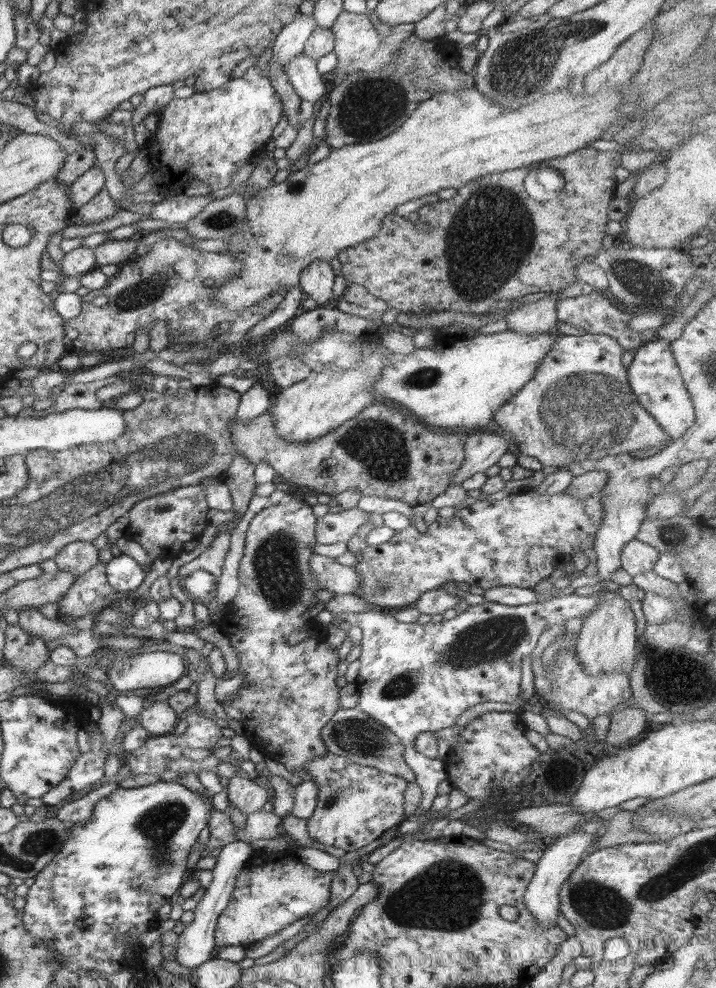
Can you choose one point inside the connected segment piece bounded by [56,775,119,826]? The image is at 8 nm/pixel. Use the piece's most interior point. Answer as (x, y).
(78, 811)

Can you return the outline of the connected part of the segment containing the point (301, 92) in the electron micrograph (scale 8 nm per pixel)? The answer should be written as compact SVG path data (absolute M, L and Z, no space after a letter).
M302 53L287 62L285 71L298 96L304 101L316 104L318 108L320 102L327 98L331 86L322 81L322 73L317 64L316 60Z

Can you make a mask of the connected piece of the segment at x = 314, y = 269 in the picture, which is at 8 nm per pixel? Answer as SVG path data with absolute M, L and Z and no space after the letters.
M316 260L302 271L299 286L306 298L314 299L318 306L333 304L335 296L332 293L336 274L328 261Z

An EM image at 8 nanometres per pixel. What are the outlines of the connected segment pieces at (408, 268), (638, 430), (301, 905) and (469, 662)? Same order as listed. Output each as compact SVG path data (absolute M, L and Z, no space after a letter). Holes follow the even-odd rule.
M589 146L563 158L541 161L540 165L558 170L565 180L564 188L558 194L560 202L554 208L546 206L552 204L549 201L538 202L536 206L528 204L531 198L524 190L524 176L536 165L479 176L457 189L452 198L438 199L420 207L414 218L395 213L386 215L374 237L338 253L337 258L342 264L340 272L347 282L366 288L370 295L385 300L390 308L409 316L424 316L442 310L486 315L495 311L499 300L510 301L536 292L558 292L578 280L578 263L592 262L592 257L604 247L602 240L608 234L606 224L610 220L608 206L615 197L618 184L614 170L620 165L620 158L621 152L599 152ZM534 212L548 212L558 216L558 220L536 220ZM415 219L428 223L428 230L420 232Z
M603 334L558 336L552 350L542 358L534 378L496 411L497 430L512 435L520 454L537 458L543 466L566 469L572 461L601 459L640 450L646 446L667 444L669 436L648 410L638 402L628 382L627 368L621 358L624 347L616 339Z
M297 850L255 853L236 878L236 888L215 925L215 949L211 959L224 946L248 945L270 938L294 924L326 908L330 902L330 883L338 872L318 871L297 859Z
M602 588L587 597L576 593L561 593L556 598L525 605L510 606L490 601L475 606L470 604L456 618L443 619L437 624L432 624L431 621L428 624L406 624L398 622L391 612L374 609L358 613L333 613L334 617L340 617L352 627L362 629L362 651L357 659L360 661L360 670L354 682L358 686L358 704L355 708L372 716L376 723L380 722L402 740L406 765L416 774L416 784L422 790L419 813L429 813L432 802L438 795L438 784L446 780L447 775L444 761L428 758L416 751L414 740L418 734L436 733L451 727L462 712L476 704L486 701L506 704L518 702L522 660L534 650L542 632L552 625L562 626L566 620L584 618L584 615L600 605L600 595L604 595L606 591L608 588Z

